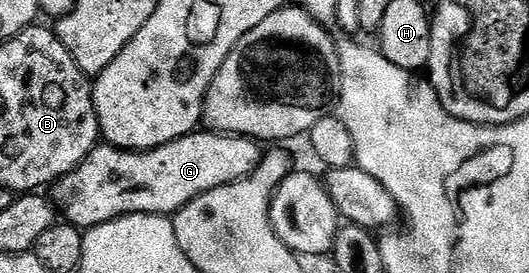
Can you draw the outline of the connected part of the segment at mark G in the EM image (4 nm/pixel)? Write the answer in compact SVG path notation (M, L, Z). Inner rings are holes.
M196 131L181 139L158 145L156 149L116 149L113 145L100 143L76 169L69 171L60 181L50 186L49 197L56 210L65 216L66 224L76 225L84 231L96 229L129 213L158 213L174 215L190 201L213 191L222 185L234 185L248 180L251 172L263 164L264 146L253 137L236 137L229 133Z

